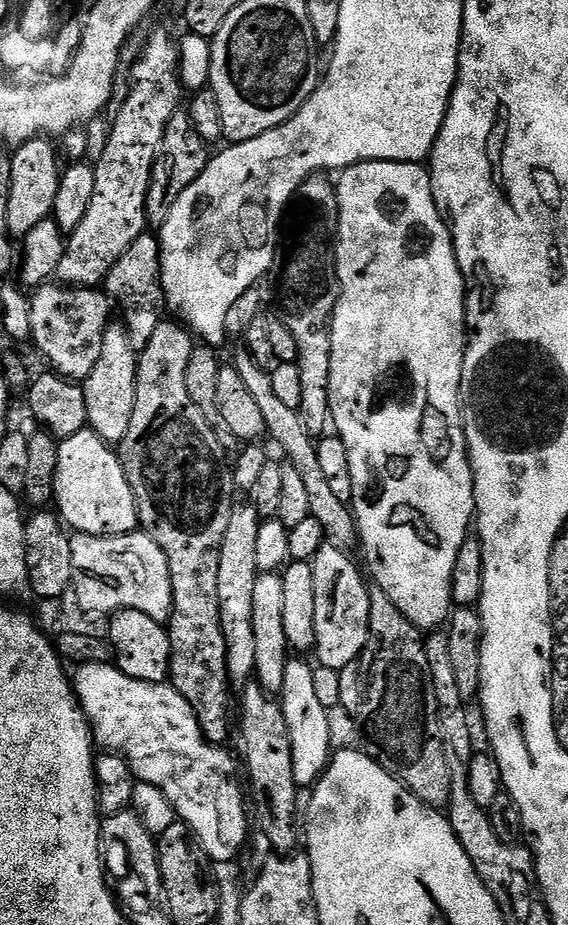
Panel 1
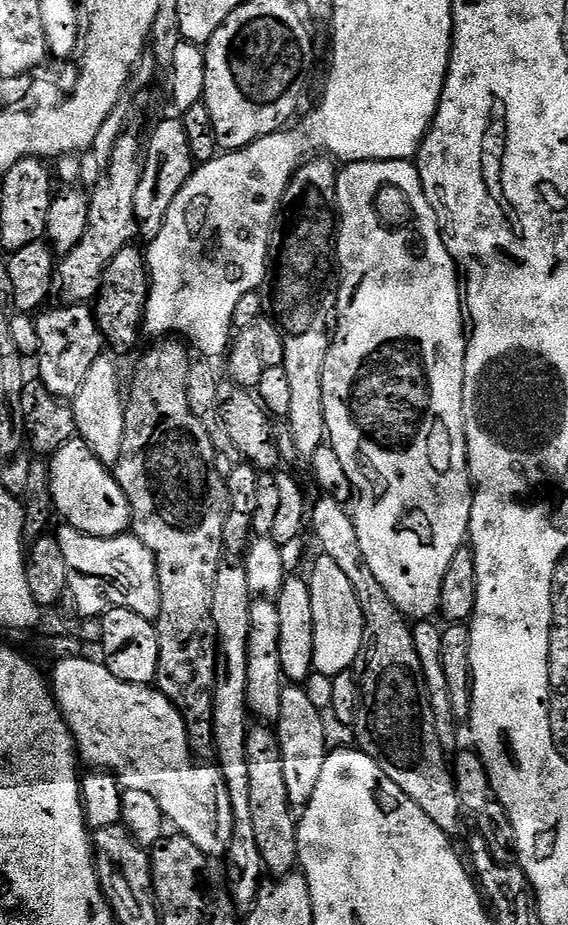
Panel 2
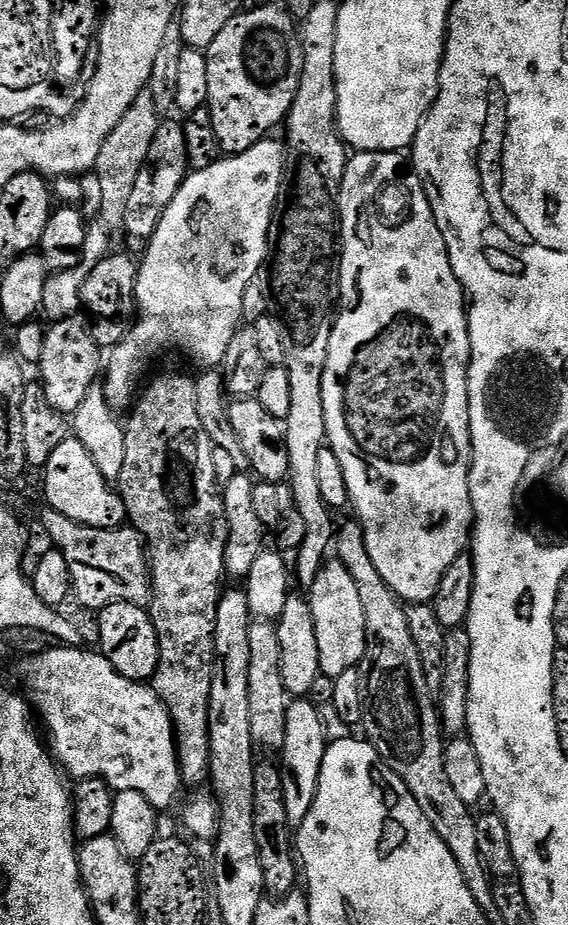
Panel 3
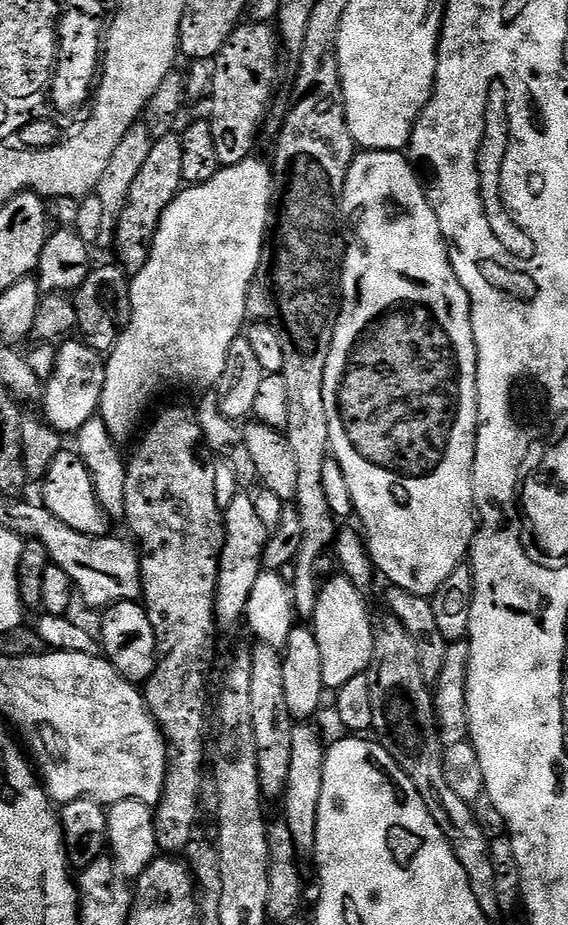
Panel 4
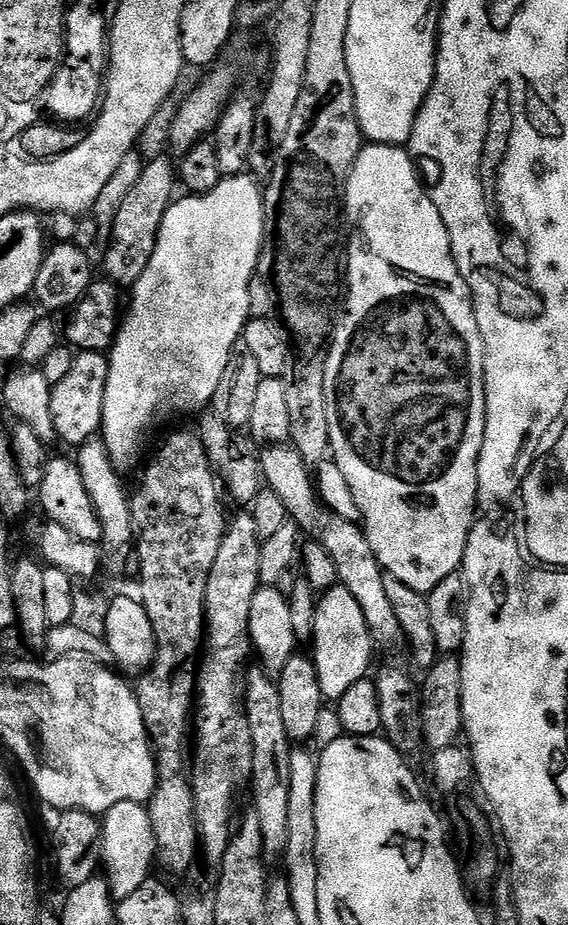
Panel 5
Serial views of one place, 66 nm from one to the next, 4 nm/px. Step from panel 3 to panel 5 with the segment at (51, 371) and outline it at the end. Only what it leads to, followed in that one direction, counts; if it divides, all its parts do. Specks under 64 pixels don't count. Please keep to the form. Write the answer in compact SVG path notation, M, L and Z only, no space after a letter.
M77 351L66 376L51 385L50 414L52 432L60 435L68 444L79 446L93 439L104 423L104 394L108 381L108 356L103 352Z

